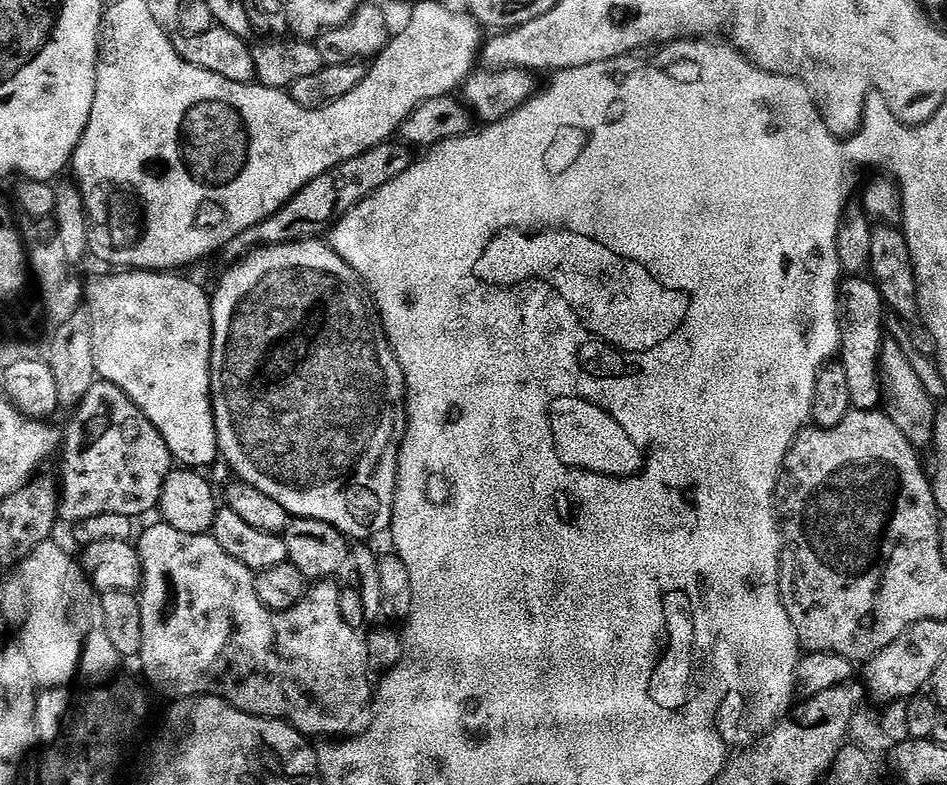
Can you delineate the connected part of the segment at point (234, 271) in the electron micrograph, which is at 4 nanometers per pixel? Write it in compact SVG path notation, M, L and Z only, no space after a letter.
M320 238L310 240L295 240L292 244L270 244L261 246L248 253L239 262L233 263L232 268L220 280L220 289L216 296L211 297L212 301L212 413L216 419L216 433L220 443L220 454L223 463L228 463L237 472L239 479L245 484L254 486L262 490L262 494L270 494L278 506L285 508L292 518L314 518L318 522L330 522L344 536L356 542L368 542L371 536L376 536L379 532L387 533L392 526L392 515L394 514L394 502L396 501L396 476L400 472L400 446L404 443L404 434L408 430L408 390L406 387L406 377L404 367L398 362L396 352L392 344L388 341L388 335L384 329L384 322L380 318L380 309L376 307L376 302L372 298L372 293L368 291L367 284L360 279L360 274L340 257L332 249L331 243Z

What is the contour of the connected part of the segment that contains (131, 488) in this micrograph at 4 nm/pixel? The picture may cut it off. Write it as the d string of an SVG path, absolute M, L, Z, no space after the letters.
M97 382L83 404L79 405L79 412L88 431L88 444L68 444L64 448L63 519L79 522L86 518L98 518L98 514L126 514L139 518L147 512L155 513L160 507L162 490L174 471L172 451L168 449L162 434L150 423L146 414L130 402L128 395L113 384Z

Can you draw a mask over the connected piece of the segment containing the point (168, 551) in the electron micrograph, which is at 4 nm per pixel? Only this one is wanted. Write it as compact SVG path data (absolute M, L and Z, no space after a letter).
M157 522L153 528L139 533L138 551L140 561L144 566L144 583L139 593L140 609L142 610L142 650L138 663L144 667L144 676L164 696L172 698L195 698L198 696L216 696L228 704L233 704L238 710L249 712L252 716L267 716L269 720L282 720L298 729L303 736L328 736L324 738L355 738L361 736L372 724L374 715L374 684L368 681L370 669L368 666L368 642L356 629L342 618L340 605L341 585L336 582L316 582L309 587L304 601L289 612L272 612L258 598L256 589L256 573L251 572L238 558L230 558L222 546L218 546L211 534L191 536L182 534L182 530L174 530L174 526Z

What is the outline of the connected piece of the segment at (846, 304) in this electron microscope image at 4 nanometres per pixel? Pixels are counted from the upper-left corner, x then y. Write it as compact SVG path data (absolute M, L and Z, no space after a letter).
M860 276L845 279L842 284L842 331L840 333L839 363L844 365L853 409L870 412L882 404L880 386L880 356L884 352L884 316L886 305L880 287L871 279Z

